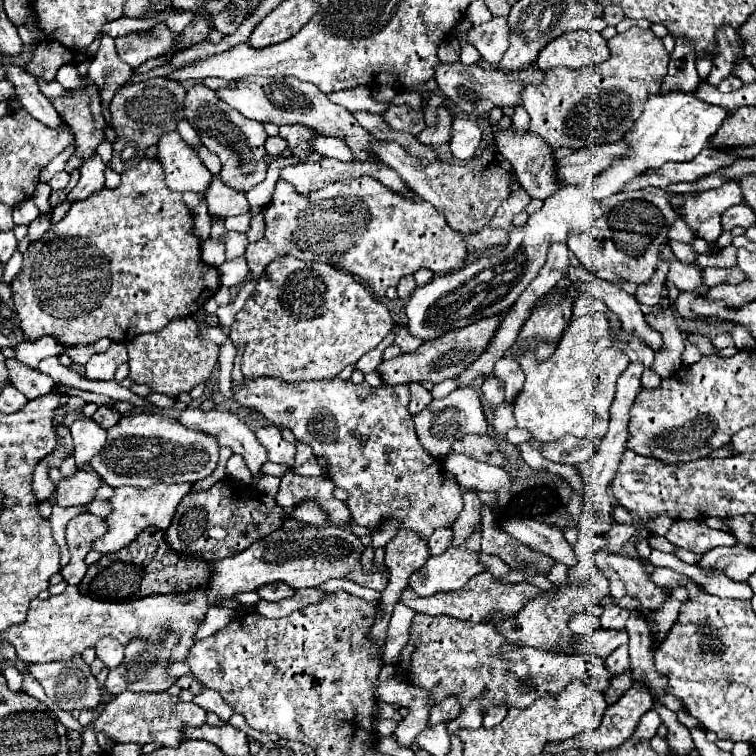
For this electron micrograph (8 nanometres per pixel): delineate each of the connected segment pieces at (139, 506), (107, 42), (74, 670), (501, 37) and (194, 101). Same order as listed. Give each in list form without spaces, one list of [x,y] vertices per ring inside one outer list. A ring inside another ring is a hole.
[[[179,483],[179,485],[153,485],[151,489],[137,489],[137,487],[117,487],[115,495],[109,499],[113,513],[107,519],[107,533],[95,541],[93,549],[95,551],[103,551],[103,553],[113,553],[119,551],[123,547],[127,547],[139,531],[147,529],[147,527],[159,527],[159,529],[167,529],[171,525],[171,519],[177,511],[179,501],[191,491],[191,485],[187,483]]]
[[[101,35],[101,45],[95,59],[91,61],[87,77],[91,77],[91,81],[101,87],[101,97],[105,105],[109,105],[111,97],[127,83],[127,79],[131,79],[131,75],[131,67],[117,57],[113,37]]]
[[[71,657],[71,661],[51,661],[51,663],[31,663],[29,673],[39,681],[45,689],[45,695],[53,699],[63,711],[81,711],[89,709],[95,711],[103,701],[101,685],[97,683],[97,677],[91,673],[91,667],[83,661],[83,657]]]
[[[493,17],[491,21],[471,27],[465,33],[465,39],[477,47],[477,51],[481,53],[481,57],[491,63],[491,65],[499,65],[503,53],[507,51],[509,45],[509,35],[511,29],[507,25],[505,17]]]
[[[205,85],[191,87],[183,101],[185,119],[193,125],[201,143],[221,159],[223,165],[221,181],[241,193],[247,193],[251,187],[255,187],[265,179],[267,163],[263,161],[263,157],[265,157],[267,133],[259,121],[243,117],[239,111],[217,99],[213,93],[215,91],[211,91]]]

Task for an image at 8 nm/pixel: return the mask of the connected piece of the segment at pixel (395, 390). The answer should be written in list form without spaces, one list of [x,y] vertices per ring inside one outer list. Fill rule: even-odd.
[[[261,377],[245,379],[241,387],[231,385],[231,389],[237,403],[261,413],[277,427],[291,429],[297,441],[311,445],[317,457],[325,457],[329,461],[327,475],[337,487],[343,487],[349,493],[347,507],[359,525],[377,529],[387,519],[401,519],[401,529],[411,529],[423,537],[431,537],[435,529],[451,527],[459,517],[463,509],[461,487],[455,481],[441,481],[439,461],[421,447],[415,435],[413,415],[407,409],[411,401],[407,385],[371,387],[367,383],[355,385],[343,379],[285,383],[275,377]]]

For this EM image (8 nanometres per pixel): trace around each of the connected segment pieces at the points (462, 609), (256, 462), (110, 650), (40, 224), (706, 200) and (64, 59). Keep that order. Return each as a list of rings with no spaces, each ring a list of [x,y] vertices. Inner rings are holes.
[[[489,571],[473,577],[463,589],[457,591],[447,591],[447,593],[437,593],[435,597],[415,597],[415,593],[411,593],[411,589],[407,587],[401,595],[401,601],[417,611],[417,613],[427,613],[427,615],[451,615],[455,619],[463,619],[463,621],[473,621],[473,623],[483,623],[489,621],[491,615],[495,611],[503,611],[507,617],[519,613],[519,609],[533,597],[541,595],[541,589],[529,585],[529,583],[517,583],[517,585],[507,585],[507,583],[499,583]]]
[[[185,409],[177,415],[177,419],[189,429],[199,429],[215,435],[221,447],[229,447],[233,453],[245,459],[251,473],[259,473],[261,465],[267,461],[265,447],[257,441],[255,433],[233,413]]]
[[[103,637],[97,641],[95,645],[97,649],[97,657],[109,667],[115,669],[121,661],[123,661],[123,645],[119,645],[119,641],[115,641],[113,637]]]
[[[51,211],[45,213],[45,215],[39,215],[39,217],[29,225],[29,239],[39,239],[49,227],[51,227]]]
[[[731,179],[717,189],[671,197],[673,209],[679,211],[681,219],[689,225],[695,237],[701,237],[709,243],[711,253],[719,253],[717,239],[723,233],[721,213],[741,203],[745,203],[745,197],[739,187],[739,179]]]
[[[43,41],[39,43],[39,49],[33,57],[33,61],[27,65],[27,71],[35,77],[43,77],[45,81],[55,81],[55,73],[61,65],[71,63],[73,53],[69,49],[63,49],[57,41]]]

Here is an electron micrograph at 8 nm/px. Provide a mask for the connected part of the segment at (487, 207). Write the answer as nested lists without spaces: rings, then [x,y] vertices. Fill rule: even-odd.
[[[375,141],[375,153],[383,163],[387,163],[401,175],[401,179],[415,191],[417,197],[429,201],[435,209],[439,209],[439,213],[447,217],[449,227],[457,231],[463,241],[489,225],[495,211],[509,197],[509,185],[511,179],[515,179],[513,167],[505,157],[497,153],[495,147],[483,149],[477,157],[467,161],[467,165],[449,165],[445,161],[423,165],[395,141]]]

